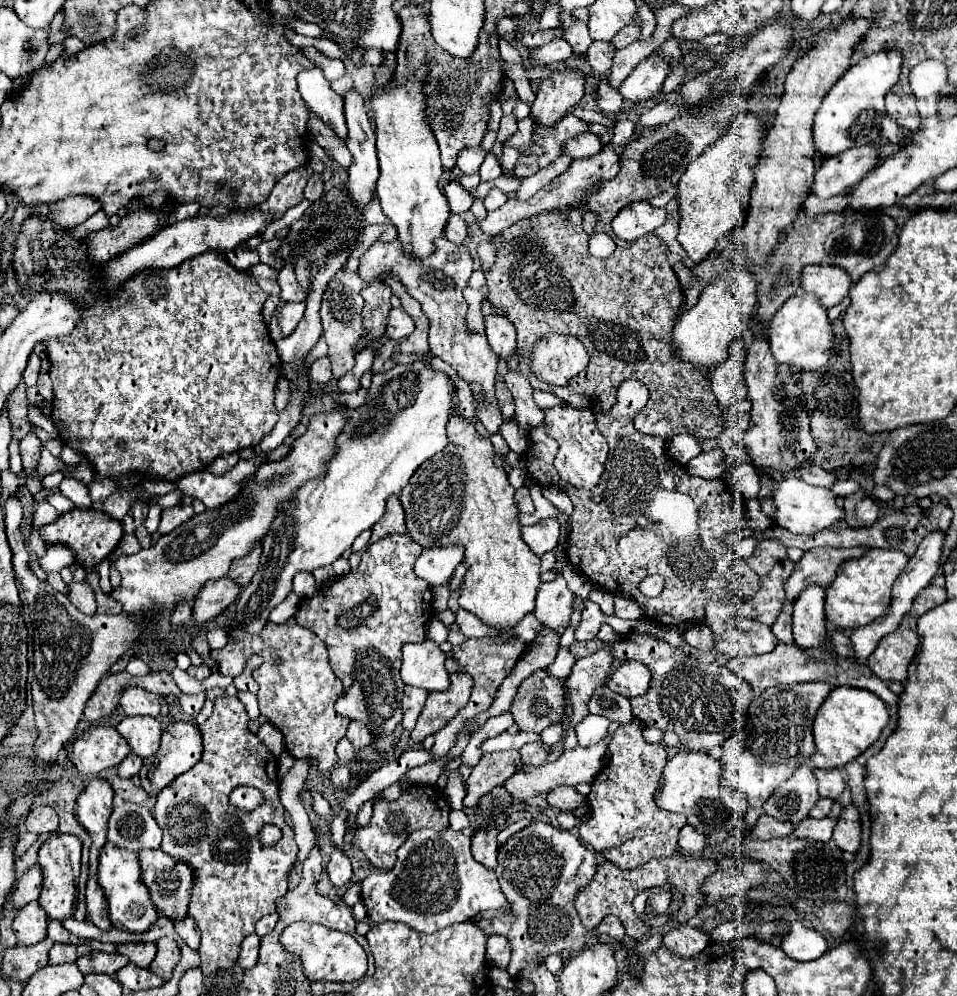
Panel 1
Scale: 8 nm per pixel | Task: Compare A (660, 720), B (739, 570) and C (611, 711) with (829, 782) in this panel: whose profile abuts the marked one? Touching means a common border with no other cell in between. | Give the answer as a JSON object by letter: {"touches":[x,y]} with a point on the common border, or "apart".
{"A":"apart","B":"apart","C":"apart"}

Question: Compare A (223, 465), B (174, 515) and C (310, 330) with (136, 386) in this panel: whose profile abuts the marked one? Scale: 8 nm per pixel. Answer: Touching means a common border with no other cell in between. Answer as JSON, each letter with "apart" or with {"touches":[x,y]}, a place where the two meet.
{"A":{"touches":[221,456]},"B":"apart","C":{"touches":[278,353]}}

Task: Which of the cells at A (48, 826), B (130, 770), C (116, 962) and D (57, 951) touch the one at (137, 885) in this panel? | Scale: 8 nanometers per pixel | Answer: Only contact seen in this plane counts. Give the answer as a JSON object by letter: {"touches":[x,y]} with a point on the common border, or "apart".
{"A":"apart","B":"apart","C":"apart","D":"apart"}

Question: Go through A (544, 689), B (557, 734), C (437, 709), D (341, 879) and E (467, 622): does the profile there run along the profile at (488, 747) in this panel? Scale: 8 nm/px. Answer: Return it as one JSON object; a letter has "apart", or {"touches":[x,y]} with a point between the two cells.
{"A":{"touches":[530,731]},"B":{"touches":[542,740]},"C":"apart","D":"apart","E":"apart"}

